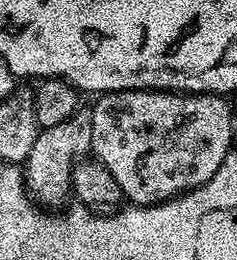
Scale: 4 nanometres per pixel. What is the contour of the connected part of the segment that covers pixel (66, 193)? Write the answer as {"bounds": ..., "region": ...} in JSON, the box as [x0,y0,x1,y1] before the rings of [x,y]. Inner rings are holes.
{"bounds":[23,109,93,209],"region":[[[88,109],[74,112],[69,119],[62,121],[62,125],[45,127],[41,130],[30,149],[26,168],[23,170],[26,186],[31,198],[37,204],[56,209],[69,202],[67,199],[68,197],[70,199],[72,191],[72,174],[77,164],[89,158],[93,137],[92,112]],[[59,203],[64,204],[59,205]]]}

